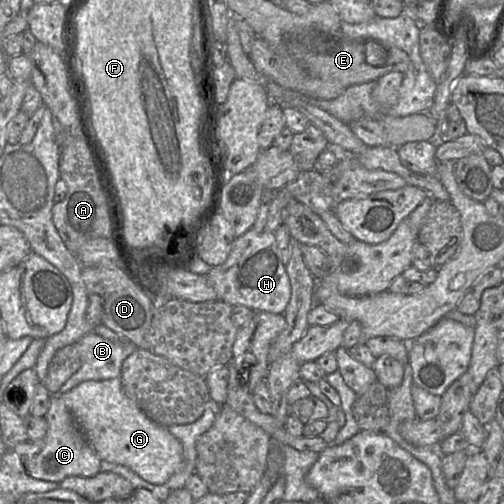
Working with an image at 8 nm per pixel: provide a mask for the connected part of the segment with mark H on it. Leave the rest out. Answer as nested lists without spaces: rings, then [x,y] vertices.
[[[248,230],[235,239],[227,260],[206,275],[218,299],[232,306],[246,306],[254,311],[283,314],[291,295],[291,286],[273,232]]]

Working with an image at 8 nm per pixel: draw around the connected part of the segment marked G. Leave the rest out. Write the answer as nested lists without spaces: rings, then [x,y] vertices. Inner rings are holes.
[[[120,377],[85,381],[60,397],[101,460],[124,465],[154,485],[164,484],[183,468],[183,447],[180,441],[167,427],[152,421],[128,398]]]

